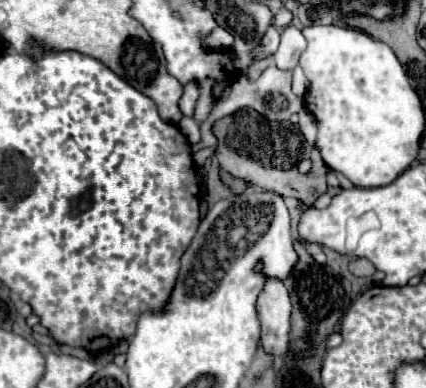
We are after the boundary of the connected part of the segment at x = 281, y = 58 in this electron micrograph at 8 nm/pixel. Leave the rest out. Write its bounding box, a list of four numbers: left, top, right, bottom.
[274,26,307,70]

